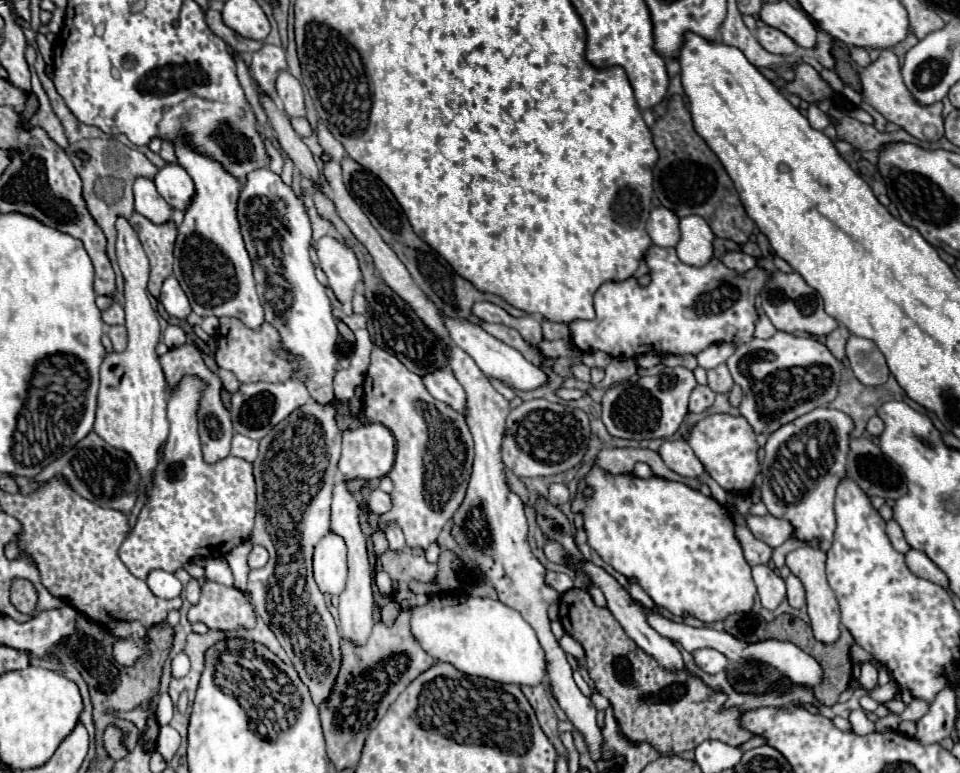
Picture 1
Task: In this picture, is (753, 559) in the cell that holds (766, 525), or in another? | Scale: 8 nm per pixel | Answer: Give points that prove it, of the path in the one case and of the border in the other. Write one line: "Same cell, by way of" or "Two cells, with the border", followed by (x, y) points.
Two cells, with the border (747, 527), (749, 527), (749, 530), (752, 532), (752, 535), (755, 535), (756, 539), (763, 540), (772, 549)

